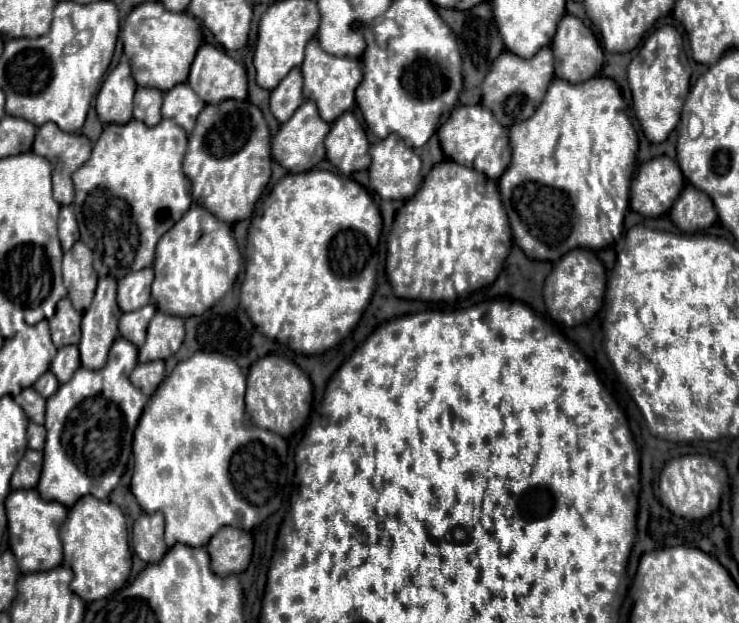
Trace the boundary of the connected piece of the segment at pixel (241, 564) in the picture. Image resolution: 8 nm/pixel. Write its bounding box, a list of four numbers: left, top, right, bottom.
[207,527,253,575]

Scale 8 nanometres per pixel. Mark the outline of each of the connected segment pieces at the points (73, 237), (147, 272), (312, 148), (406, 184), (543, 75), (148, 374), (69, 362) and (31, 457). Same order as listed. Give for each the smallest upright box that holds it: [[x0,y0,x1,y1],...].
[[59,207,79,251],[117,267,153,311],[271,101,329,173],[369,133,421,199],[481,47,553,127],[131,361,165,397],[51,345,79,383],[11,449,43,489]]

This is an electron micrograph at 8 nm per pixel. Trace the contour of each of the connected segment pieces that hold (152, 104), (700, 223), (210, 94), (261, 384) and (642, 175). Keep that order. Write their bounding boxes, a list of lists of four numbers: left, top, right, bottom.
[[133,87,163,125],[671,185,717,233],[187,45,247,103],[244,355,312,438],[631,157,683,217]]

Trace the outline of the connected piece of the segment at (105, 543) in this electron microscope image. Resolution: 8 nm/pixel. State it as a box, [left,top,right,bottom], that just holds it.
[61,495,131,603]

